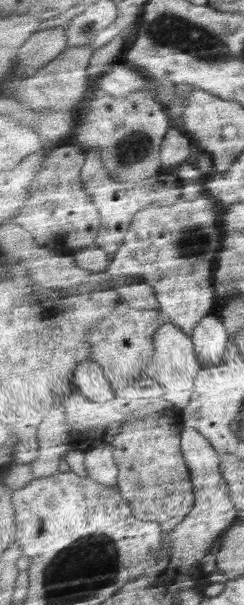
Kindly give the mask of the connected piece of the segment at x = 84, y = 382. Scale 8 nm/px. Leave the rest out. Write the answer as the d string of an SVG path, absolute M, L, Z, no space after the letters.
M87 361L78 366L76 385L78 392L96 402L106 402L116 398L116 388L106 375L106 369L96 361Z

